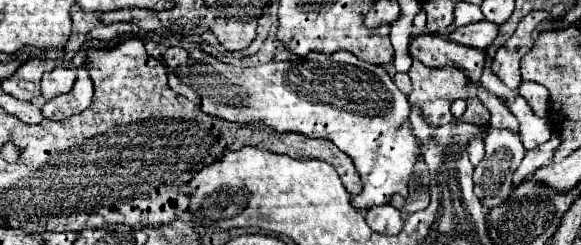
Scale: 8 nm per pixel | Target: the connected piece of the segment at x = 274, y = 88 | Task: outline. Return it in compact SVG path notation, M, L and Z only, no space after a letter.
M179 46L167 48L163 58L169 66L169 86L177 94L195 102L205 114L239 124L261 122L277 132L301 132L309 138L329 138L341 152L351 156L361 176L363 190L357 196L351 196L351 204L355 208L367 210L369 206L381 206L389 202L393 194L401 194L403 198L409 196L409 180L415 164L421 160L423 142L413 134L407 96L395 86L383 66L367 64L349 52L335 52L327 56L313 52L305 58L267 62L255 68L237 68L205 54L203 50L185 50Z

